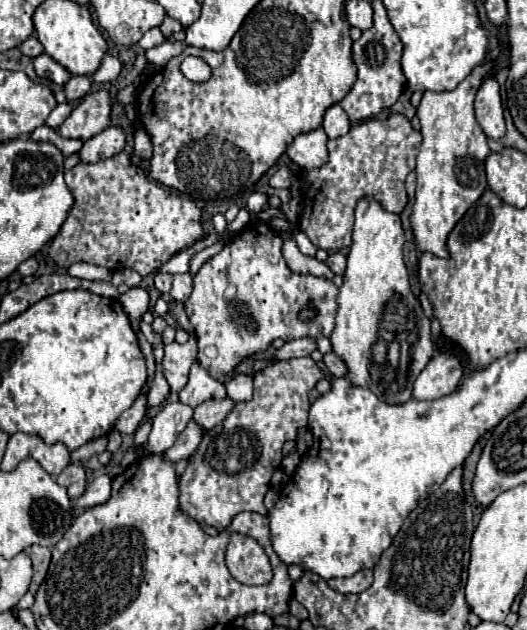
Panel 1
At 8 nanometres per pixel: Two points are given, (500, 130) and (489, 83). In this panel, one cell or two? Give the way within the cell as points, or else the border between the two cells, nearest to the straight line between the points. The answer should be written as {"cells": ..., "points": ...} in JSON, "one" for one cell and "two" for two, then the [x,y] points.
{"cells":"one","points":[[501,129]]}

